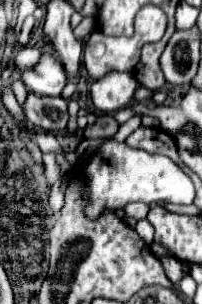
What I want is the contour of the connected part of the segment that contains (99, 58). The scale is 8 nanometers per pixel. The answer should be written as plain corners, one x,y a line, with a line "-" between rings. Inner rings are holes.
92,32
84,44
84,66
98,80
108,72
132,72
138,64
142,40
138,36
104,36

